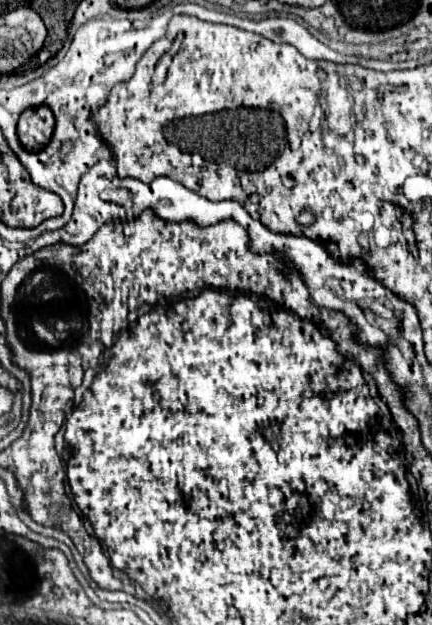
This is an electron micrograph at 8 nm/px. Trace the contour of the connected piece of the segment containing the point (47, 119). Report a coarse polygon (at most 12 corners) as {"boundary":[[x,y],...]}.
{"boundary":[[25,110],[17,136],[27,152],[39,152],[51,138],[53,112]]}

